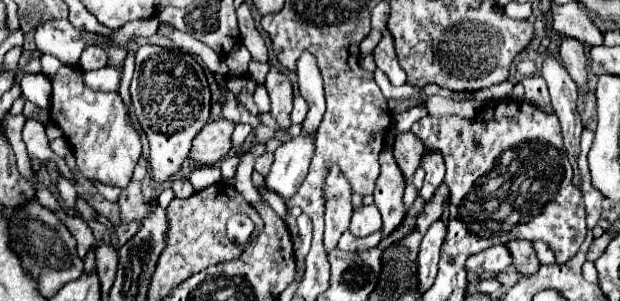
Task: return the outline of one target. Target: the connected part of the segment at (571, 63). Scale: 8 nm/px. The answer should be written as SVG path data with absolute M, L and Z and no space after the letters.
M565 40L559 48L559 56L577 86L587 86L587 68L589 60L585 48L579 40Z

